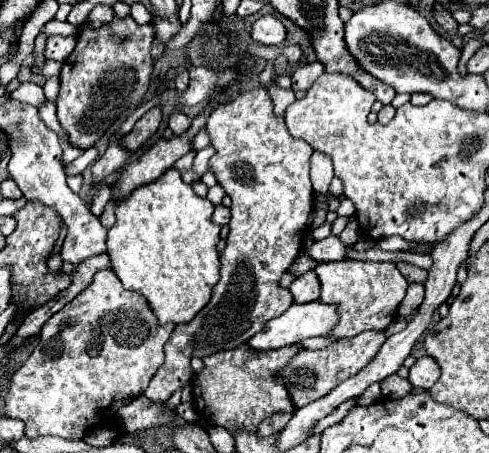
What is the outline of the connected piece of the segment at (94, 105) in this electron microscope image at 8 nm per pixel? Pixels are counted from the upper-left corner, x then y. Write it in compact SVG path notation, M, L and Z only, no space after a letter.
M130 16L124 20L114 18L108 26L98 30L84 28L80 32L74 52L62 66L60 92L56 100L58 122L74 148L92 148L122 112L136 108L142 102L154 64L150 56L152 38L152 24L138 26Z

